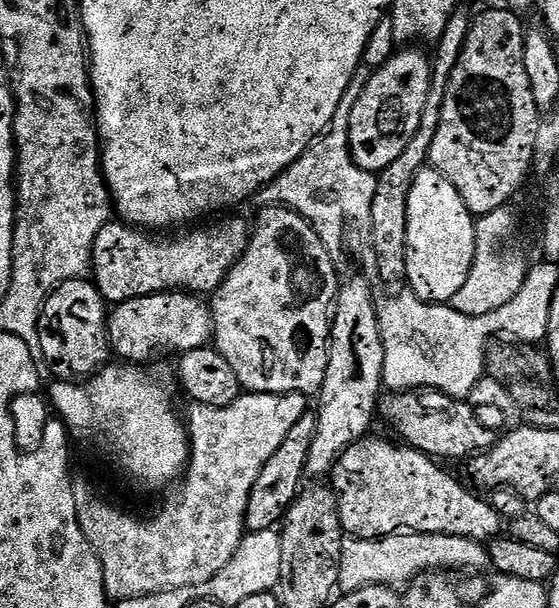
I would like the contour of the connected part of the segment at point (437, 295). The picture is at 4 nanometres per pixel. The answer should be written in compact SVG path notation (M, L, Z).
M425 166L408 191L406 223L406 277L411 295L426 304L448 304L466 282L475 262L477 221L452 183L435 168Z

